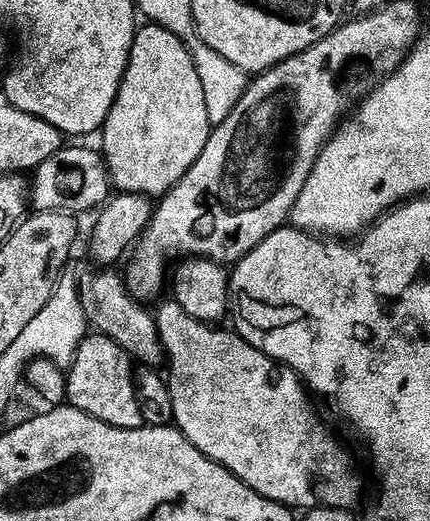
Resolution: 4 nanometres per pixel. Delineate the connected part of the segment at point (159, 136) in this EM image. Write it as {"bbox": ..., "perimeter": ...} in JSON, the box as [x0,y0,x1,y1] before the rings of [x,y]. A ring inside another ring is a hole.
{"bbox":[101,24,212,198],"perimeter":[[[140,24],[125,75],[101,130],[101,152],[112,186],[120,193],[146,193],[158,198],[189,171],[212,128],[205,115],[201,79],[197,79],[197,67],[193,67],[186,40],[160,25]]]}

